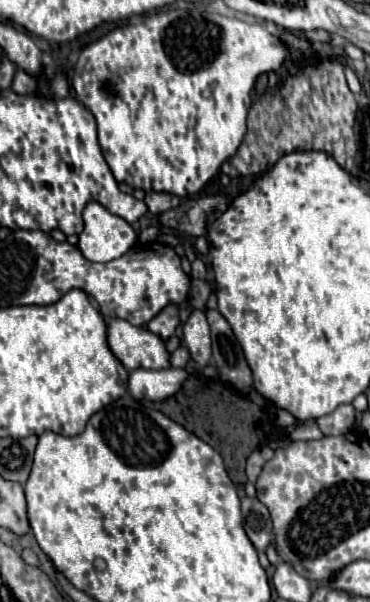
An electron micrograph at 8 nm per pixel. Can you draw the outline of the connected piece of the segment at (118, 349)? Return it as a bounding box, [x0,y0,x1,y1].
[107,318,171,370]

